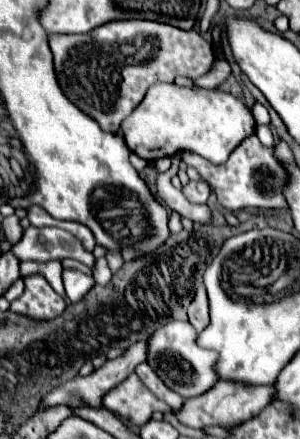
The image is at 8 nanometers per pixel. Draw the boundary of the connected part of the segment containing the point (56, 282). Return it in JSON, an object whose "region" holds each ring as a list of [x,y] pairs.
{"region":[[[51,260],[51,262],[23,262],[21,266],[21,276],[29,274],[41,274],[51,288],[63,298],[66,298],[63,282],[61,282],[61,260]]]}

